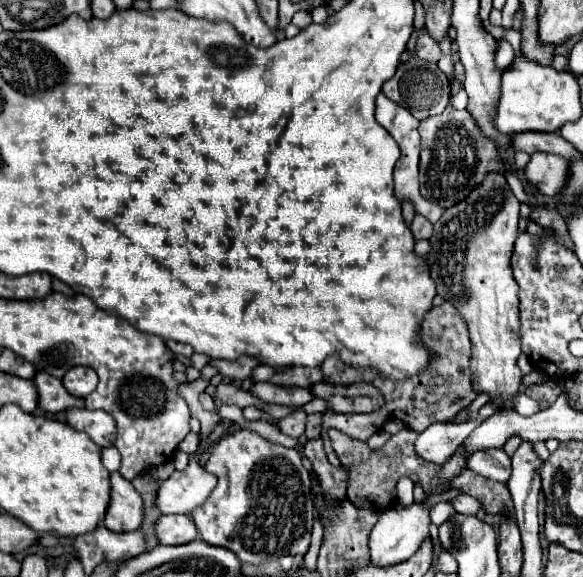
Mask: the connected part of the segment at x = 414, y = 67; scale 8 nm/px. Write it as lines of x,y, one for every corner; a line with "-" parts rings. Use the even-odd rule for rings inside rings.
412,56
406,64
398,66
396,74
382,86
382,92
388,94
390,100
408,108
412,112
412,116
418,120
436,116
450,104
450,82
448,82
446,74
436,64
420,60
416,56

